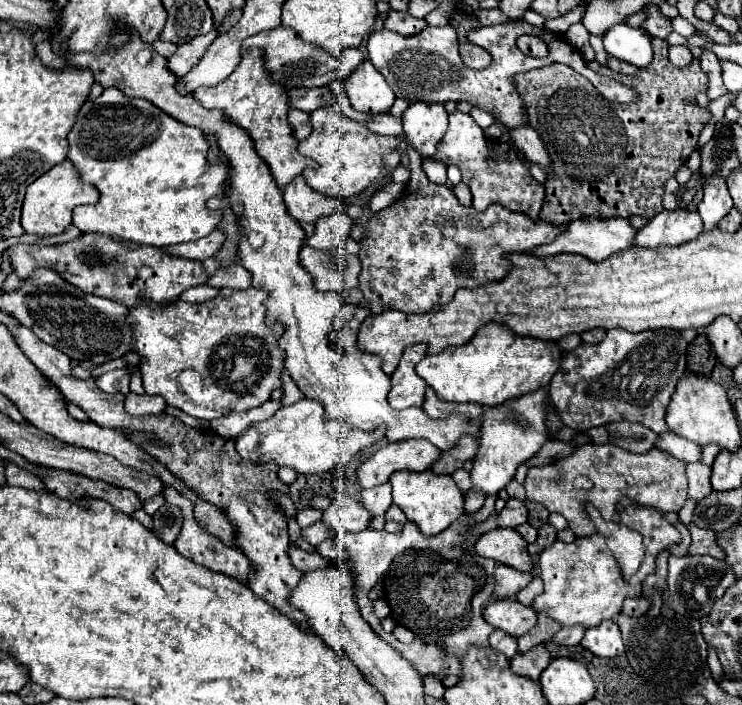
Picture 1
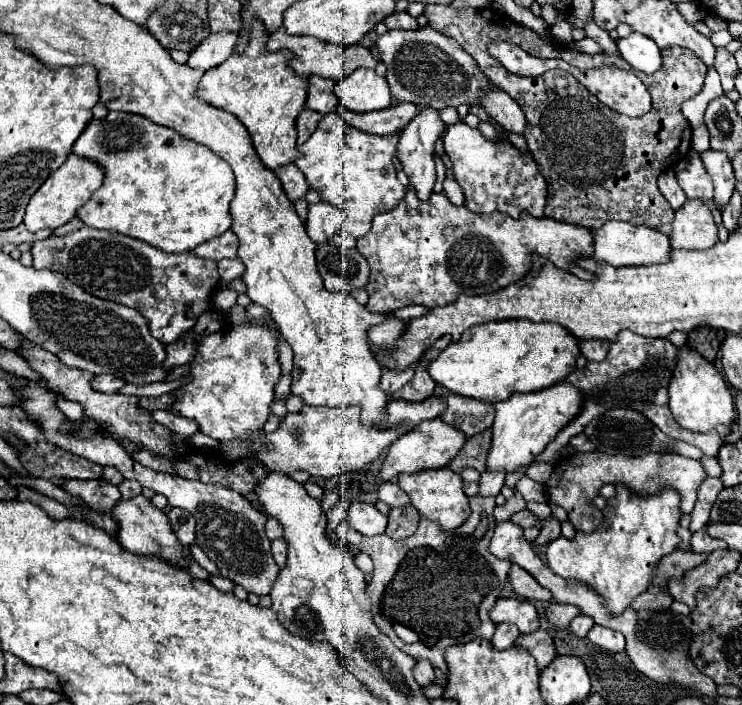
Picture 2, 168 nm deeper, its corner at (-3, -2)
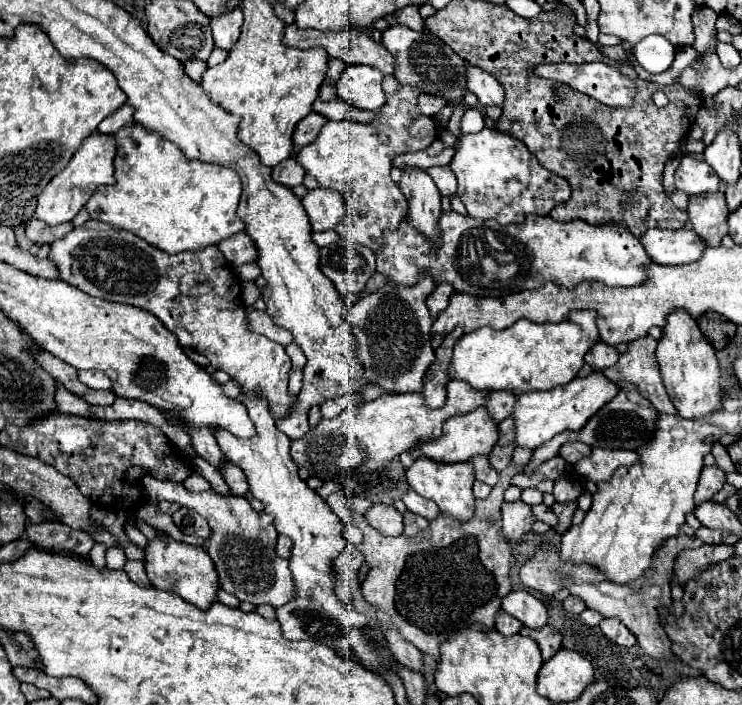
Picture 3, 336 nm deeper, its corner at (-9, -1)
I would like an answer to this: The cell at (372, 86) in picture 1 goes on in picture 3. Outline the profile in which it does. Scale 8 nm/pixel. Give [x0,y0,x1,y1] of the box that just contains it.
[336,66,384,112]

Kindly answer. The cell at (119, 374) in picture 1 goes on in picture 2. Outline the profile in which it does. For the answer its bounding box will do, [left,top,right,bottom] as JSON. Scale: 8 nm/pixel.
[92,375,126,393]

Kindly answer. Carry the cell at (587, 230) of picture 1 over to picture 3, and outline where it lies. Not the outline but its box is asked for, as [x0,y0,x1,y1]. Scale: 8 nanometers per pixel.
[640,228,706,266]

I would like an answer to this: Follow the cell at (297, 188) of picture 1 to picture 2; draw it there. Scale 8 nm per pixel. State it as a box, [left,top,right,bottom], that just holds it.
[276,165,308,203]

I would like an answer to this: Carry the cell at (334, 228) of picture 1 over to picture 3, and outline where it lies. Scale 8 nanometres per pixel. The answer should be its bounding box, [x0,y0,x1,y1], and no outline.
[302,186,344,232]

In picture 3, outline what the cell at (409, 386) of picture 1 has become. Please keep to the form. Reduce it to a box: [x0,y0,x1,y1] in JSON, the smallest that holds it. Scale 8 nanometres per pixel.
[424,328,464,408]

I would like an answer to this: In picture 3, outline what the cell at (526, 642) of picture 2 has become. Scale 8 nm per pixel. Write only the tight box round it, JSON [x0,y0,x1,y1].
[520,626,562,660]

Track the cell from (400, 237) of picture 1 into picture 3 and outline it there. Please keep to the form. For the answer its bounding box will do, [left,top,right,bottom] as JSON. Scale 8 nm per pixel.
[376,212,652,296]

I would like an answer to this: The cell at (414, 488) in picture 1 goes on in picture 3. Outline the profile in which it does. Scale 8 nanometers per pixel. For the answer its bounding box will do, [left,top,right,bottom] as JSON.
[406,456,474,520]

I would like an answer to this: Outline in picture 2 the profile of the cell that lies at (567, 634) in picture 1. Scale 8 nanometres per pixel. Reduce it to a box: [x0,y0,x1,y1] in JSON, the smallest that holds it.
[570,615,594,637]

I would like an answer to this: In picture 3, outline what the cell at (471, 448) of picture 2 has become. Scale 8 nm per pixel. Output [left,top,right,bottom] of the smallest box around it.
[490,418,514,472]

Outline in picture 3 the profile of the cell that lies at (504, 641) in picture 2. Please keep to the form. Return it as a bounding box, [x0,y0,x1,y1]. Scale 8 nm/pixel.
[496,612,522,636]

